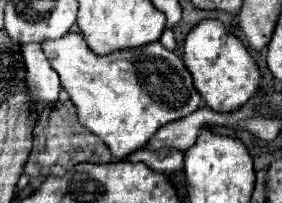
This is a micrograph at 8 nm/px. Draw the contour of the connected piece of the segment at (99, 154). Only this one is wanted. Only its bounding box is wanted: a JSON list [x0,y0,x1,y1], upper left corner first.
[24,100,110,178]

